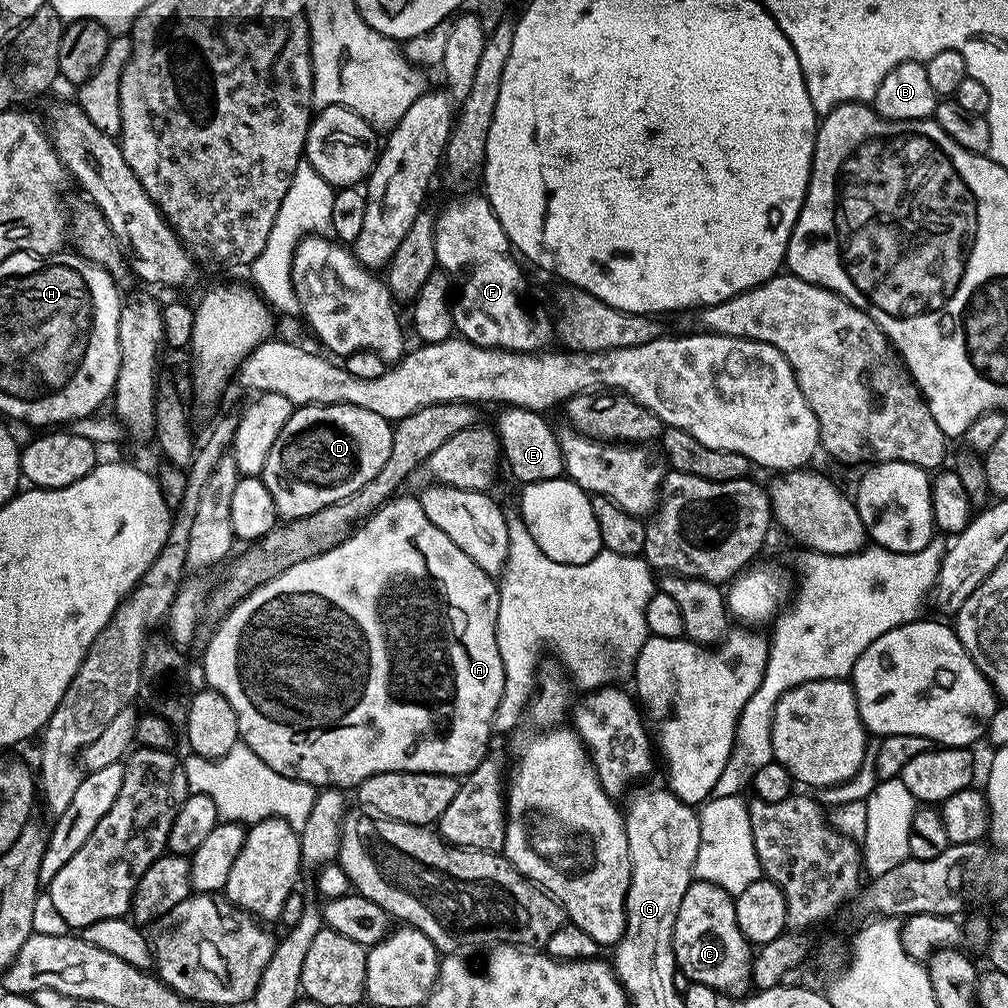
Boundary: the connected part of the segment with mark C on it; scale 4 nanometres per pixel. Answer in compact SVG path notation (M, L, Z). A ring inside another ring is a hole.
M697 879L688 887L674 922L672 949L678 971L693 984L705 984L718 994L729 992L732 998L743 997L749 991L754 948L738 926L734 897L718 885Z

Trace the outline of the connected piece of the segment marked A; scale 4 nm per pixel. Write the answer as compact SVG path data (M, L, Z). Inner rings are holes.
M396 494L377 508L355 530L349 531L339 543L316 556L306 558L274 578L260 584L244 600L238 601L228 615L219 621L216 633L204 648L204 681L230 706L238 718L240 739L270 770L278 770L286 778L312 784L316 789L355 789L357 784L374 778L374 774L387 772L429 772L463 778L473 772L489 755L488 743L494 737L494 712L502 702L502 688L506 686L506 674L502 666L502 654L498 654L496 623L500 589L497 581L462 554L422 510L415 495Z

